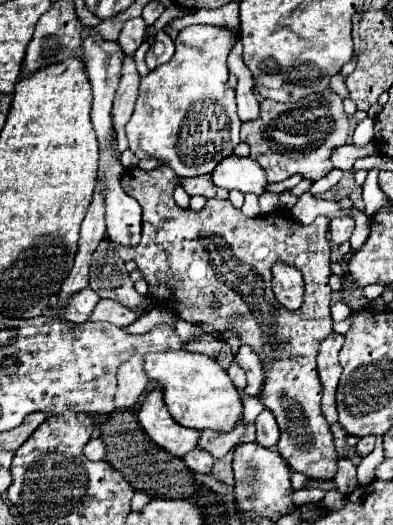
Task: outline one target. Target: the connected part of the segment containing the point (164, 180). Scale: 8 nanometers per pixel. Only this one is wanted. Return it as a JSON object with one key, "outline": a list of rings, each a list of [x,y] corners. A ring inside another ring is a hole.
{"outline":[[[158,166],[154,170],[128,168],[122,176],[122,188],[126,194],[138,200],[142,206],[142,240],[136,246],[116,246],[110,242],[110,250],[120,254],[122,260],[134,260],[148,282],[148,296],[160,306],[170,308],[178,318],[186,322],[204,322],[210,324],[216,332],[234,332],[240,344],[250,344],[258,350],[262,358],[264,370],[264,386],[258,400],[276,416],[280,426],[278,450],[282,458],[292,466],[292,470],[302,472],[314,480],[332,480],[338,466],[338,456],[332,442],[330,426],[320,410],[322,386],[316,372],[316,354],[320,342],[332,332],[330,318],[330,246],[326,240],[328,218],[318,216],[312,224],[304,226],[294,222],[292,218],[272,212],[266,216],[246,218],[238,208],[234,208],[228,200],[210,198],[200,212],[180,208],[174,198],[174,186],[178,184],[178,176],[170,166]],[[276,262],[296,266],[304,276],[304,306],[300,310],[284,310],[280,302],[276,302],[270,286],[270,268]],[[284,396],[290,396],[294,402],[284,404]]]}

